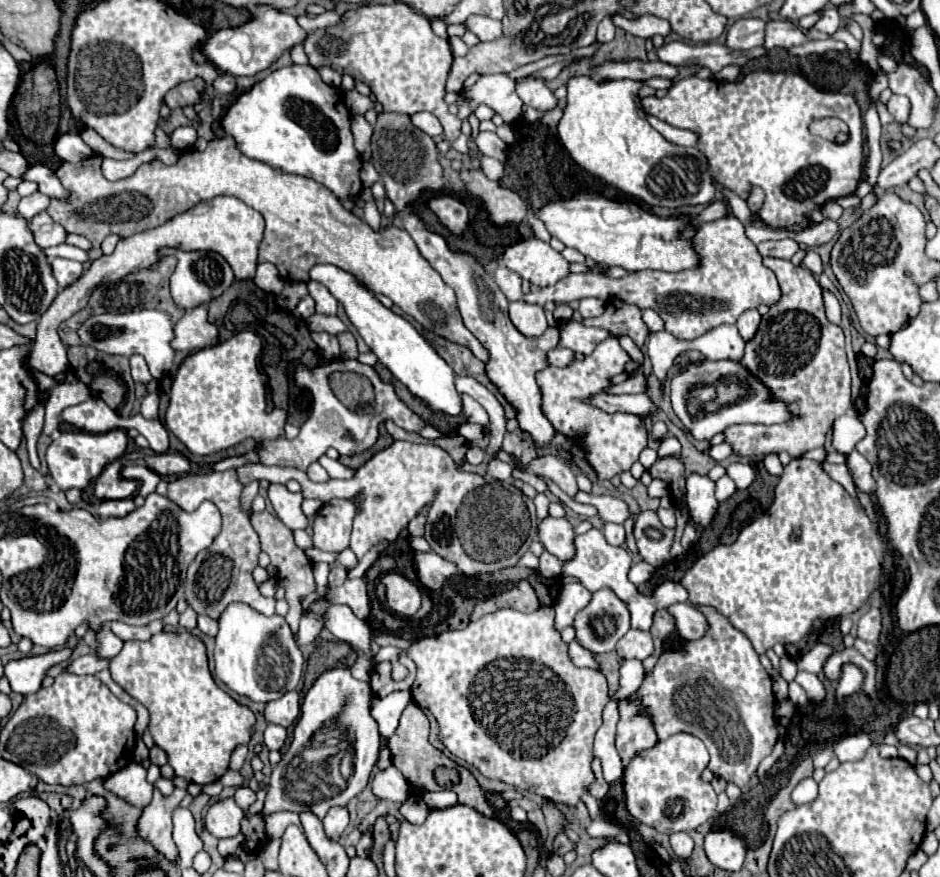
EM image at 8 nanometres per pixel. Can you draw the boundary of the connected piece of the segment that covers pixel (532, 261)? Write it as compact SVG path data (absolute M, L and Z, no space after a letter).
M529 237L507 247L501 261L505 267L537 287L553 285L561 277L569 275L569 261L565 261L549 243L537 237Z

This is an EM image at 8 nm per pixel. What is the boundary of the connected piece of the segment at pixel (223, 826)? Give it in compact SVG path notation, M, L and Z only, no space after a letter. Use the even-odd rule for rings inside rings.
M231 797L217 799L211 803L211 807L205 813L205 827L217 839L235 837L241 831L239 827L241 817L243 817L243 809Z

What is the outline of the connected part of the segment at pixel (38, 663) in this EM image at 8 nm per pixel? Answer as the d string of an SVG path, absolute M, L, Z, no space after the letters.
M63 647L59 651L49 651L43 655L29 655L23 659L15 659L5 665L5 677L9 679L11 689L15 693L21 693L21 695L35 693L37 689L41 689L45 671L51 665L67 661L69 657L71 657L71 649Z

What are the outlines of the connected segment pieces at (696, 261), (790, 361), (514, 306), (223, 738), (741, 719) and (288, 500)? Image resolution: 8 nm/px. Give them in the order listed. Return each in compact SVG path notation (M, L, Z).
M577 195L573 199L553 201L541 207L537 211L537 217L563 245L577 249L597 263L617 265L629 273L643 269L683 271L701 267L701 255L693 247L693 237L697 233L693 215L657 217L633 201L617 201L605 195Z
M765 257L763 265L777 275L783 295L781 301L763 315L757 335L745 347L741 365L765 381L777 397L789 401L789 409L793 409L795 417L781 425L727 429L725 441L731 443L733 451L741 457L779 453L785 449L791 457L799 458L813 447L823 447L825 433L831 429L833 421L851 407L851 375L845 355L845 337L841 327L825 317L823 291L809 269L795 267L787 259L771 257Z
M525 301L509 303L509 319L525 337L541 337L549 327L545 309L541 305L531 305Z
M161 631L147 641L125 641L121 653L111 659L109 671L115 683L119 683L133 699L147 707L151 715L149 733L155 745L167 753L175 775L187 779L189 783L207 785L221 779L221 775L227 771L233 749L247 745L251 739L251 727L255 725L253 711L217 687L207 667L205 645L191 633Z
M699 605L697 609L707 619L707 633L697 641L685 643L681 649L663 651L653 671L645 675L641 687L629 695L629 699L641 703L641 715L647 715L653 721L657 741L663 741L665 735L679 731L691 733L707 745L711 755L709 769L717 777L723 777L735 785L747 785L755 775L757 765L773 751L777 743L777 699L771 689L771 677L759 663L759 655L755 653L751 641L739 629L735 629L723 613L707 605Z
M271 483L267 489L269 501L275 509L275 515L289 527L289 529L305 529L309 525L307 517L301 511L301 493L291 493L285 485Z

